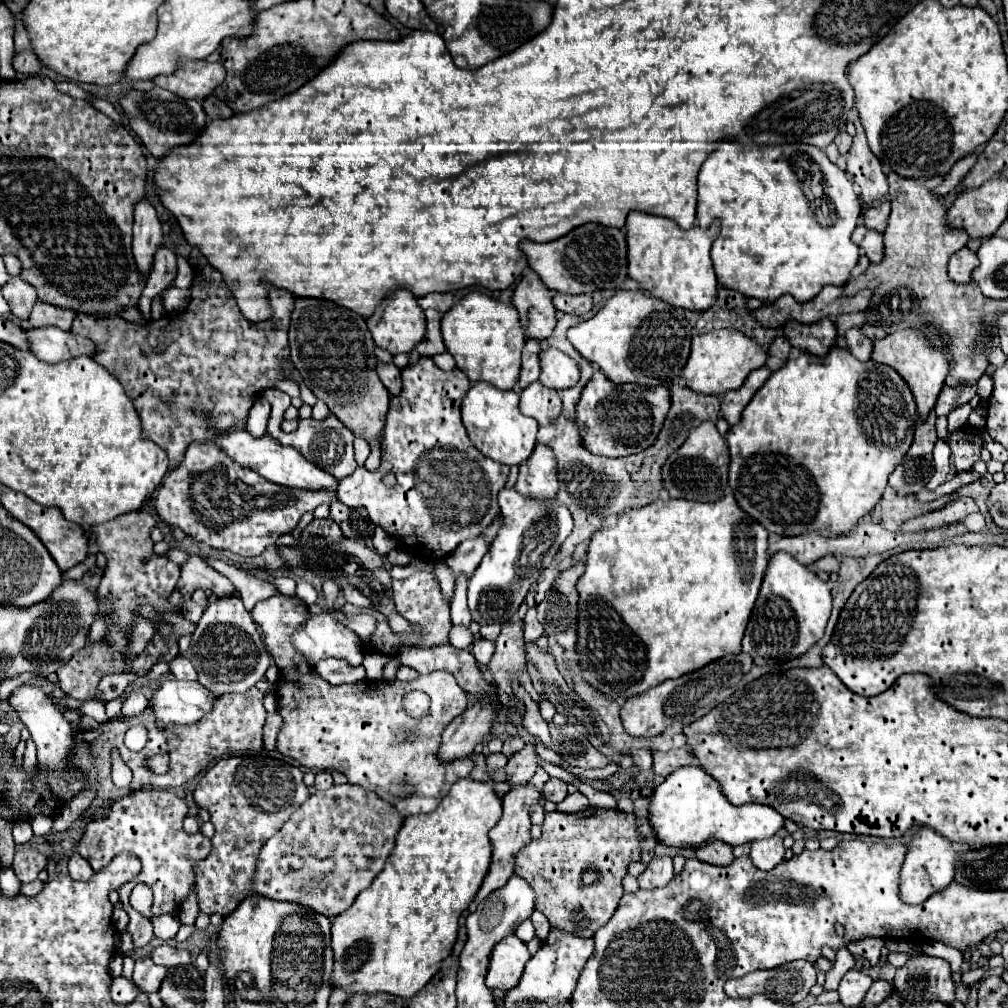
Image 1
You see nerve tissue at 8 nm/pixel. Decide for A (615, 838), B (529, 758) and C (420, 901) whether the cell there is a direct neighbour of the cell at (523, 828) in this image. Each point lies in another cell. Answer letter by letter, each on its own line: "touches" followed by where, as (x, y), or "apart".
A: touches (517, 854)
B: touches (519, 784)
C: touches (491, 853)

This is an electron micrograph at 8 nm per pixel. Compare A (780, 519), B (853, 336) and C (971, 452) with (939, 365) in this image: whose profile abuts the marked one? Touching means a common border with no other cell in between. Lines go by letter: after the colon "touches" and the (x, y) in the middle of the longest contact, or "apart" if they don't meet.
A: touches (903, 379)
B: touches (872, 349)
C: apart

